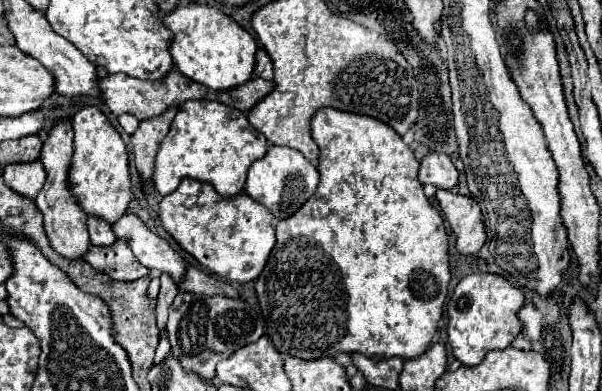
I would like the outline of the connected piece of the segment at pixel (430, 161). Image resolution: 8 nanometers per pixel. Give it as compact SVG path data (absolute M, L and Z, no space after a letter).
M428 152L420 160L418 180L422 184L432 184L436 188L454 188L458 184L458 172L446 154Z

